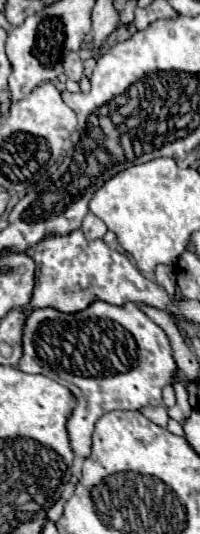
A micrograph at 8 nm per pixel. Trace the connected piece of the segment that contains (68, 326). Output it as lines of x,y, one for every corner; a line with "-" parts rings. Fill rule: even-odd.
92,302
92,306
80,310
80,314
60,314
60,310
52,310
52,306
28,310
18,368
57,380
76,397
78,403
66,428
72,452
78,458
88,458
92,430
100,416
112,410
160,406
162,388
174,382
176,372
166,332
138,310
134,302
128,302
128,306

